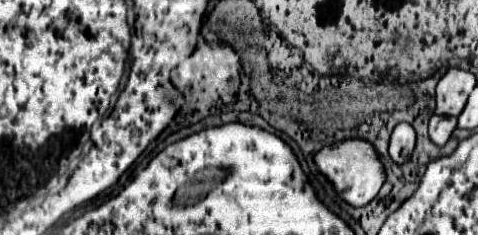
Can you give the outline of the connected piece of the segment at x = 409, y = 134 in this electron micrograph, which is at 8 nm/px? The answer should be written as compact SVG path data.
M400 123L396 125L390 137L390 157L396 163L404 163L416 145L416 132L412 129L412 125L408 123Z

